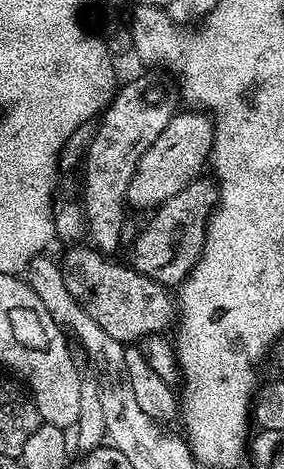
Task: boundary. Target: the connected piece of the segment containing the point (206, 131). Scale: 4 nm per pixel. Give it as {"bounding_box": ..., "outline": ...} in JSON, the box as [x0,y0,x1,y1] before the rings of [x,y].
{"bounding_box":[126,110,215,210],"outline":[[[183,110],[171,117],[169,126],[161,130],[157,142],[141,154],[141,162],[137,162],[137,170],[129,182],[126,203],[135,208],[154,210],[173,194],[185,190],[200,175],[202,168],[209,164],[215,125],[210,115],[199,110]]]}

